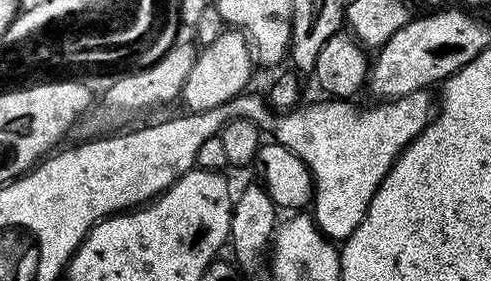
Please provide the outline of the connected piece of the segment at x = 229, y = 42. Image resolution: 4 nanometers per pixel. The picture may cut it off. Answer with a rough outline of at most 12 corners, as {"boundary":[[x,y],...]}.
{"boundary":[[225,29],[196,54],[183,86],[188,112],[248,90],[253,51]]}

